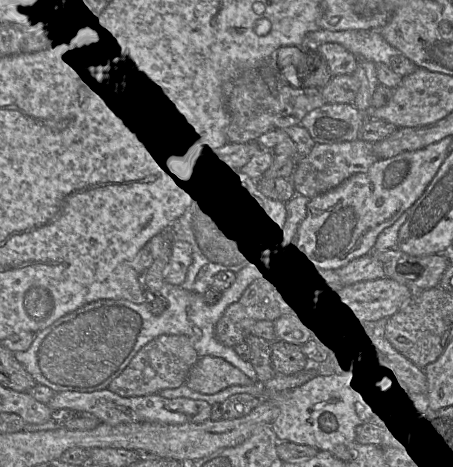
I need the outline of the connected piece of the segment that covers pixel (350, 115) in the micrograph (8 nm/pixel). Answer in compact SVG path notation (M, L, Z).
M325 104L307 113L298 125L308 132L315 145L330 145L358 140L363 124L364 115L353 104Z

